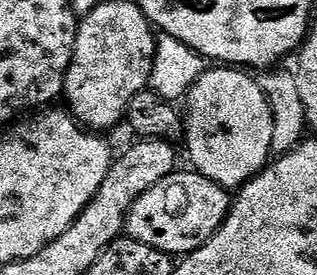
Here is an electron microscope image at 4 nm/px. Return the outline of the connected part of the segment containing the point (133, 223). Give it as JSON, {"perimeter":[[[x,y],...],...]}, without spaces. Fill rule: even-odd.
{"perimeter":[[[187,171],[171,172],[134,201],[124,219],[127,239],[154,246],[154,250],[167,252],[173,258],[183,258],[214,238],[216,231],[228,219],[233,197],[229,189],[214,183],[201,172]]]}

